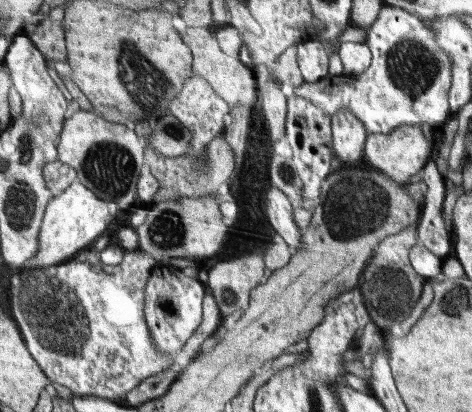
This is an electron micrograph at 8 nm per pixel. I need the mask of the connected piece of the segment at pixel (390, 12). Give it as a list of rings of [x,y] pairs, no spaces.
[[[384,5],[376,21],[367,29],[366,44],[371,50],[371,65],[358,78],[342,79],[330,74],[316,82],[290,88],[296,95],[322,107],[330,118],[340,109],[350,109],[367,128],[367,135],[386,134],[404,124],[424,122],[440,128],[453,115],[450,103],[452,57],[436,39],[436,33],[412,13]]]

